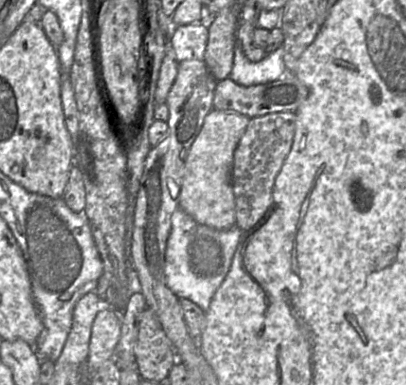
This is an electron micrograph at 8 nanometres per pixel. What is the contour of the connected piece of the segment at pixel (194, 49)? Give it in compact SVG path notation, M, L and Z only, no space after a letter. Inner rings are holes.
M201 24L178 25L172 28L167 40L178 63L190 60L203 61L208 40L208 28Z

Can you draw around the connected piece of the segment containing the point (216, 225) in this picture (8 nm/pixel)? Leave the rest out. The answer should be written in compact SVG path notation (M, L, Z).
M212 109L187 154L178 204L199 224L217 230L235 225L232 184L234 152L249 120L249 117L235 111Z

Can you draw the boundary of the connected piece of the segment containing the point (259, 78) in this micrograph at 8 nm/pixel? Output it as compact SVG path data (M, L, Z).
M235 45L234 54L229 78L238 85L248 87L273 82L287 72L283 61L283 46L269 53L259 62L249 61L240 45Z

